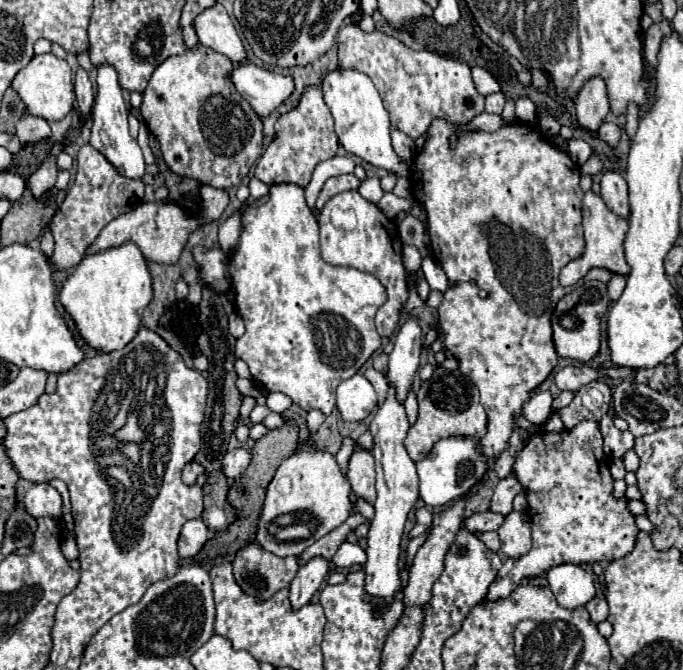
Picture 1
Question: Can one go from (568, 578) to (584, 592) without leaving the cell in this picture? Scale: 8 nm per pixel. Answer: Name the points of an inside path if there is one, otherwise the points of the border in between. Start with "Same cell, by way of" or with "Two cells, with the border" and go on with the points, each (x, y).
Same cell, by way of (575, 587)

